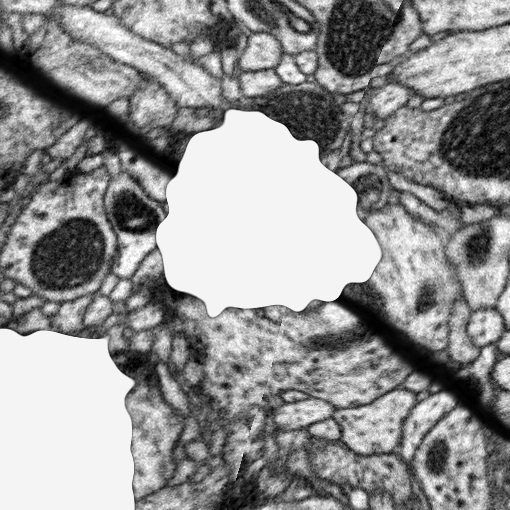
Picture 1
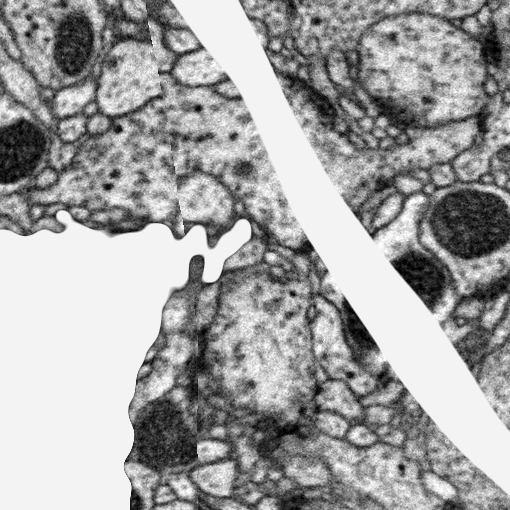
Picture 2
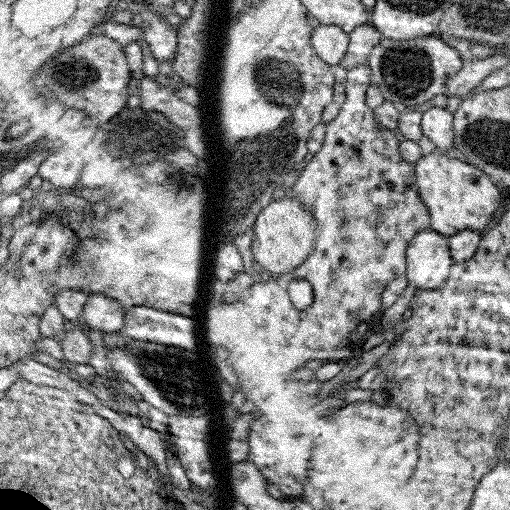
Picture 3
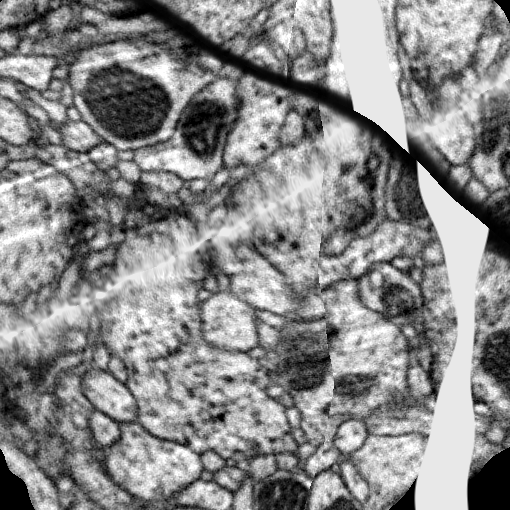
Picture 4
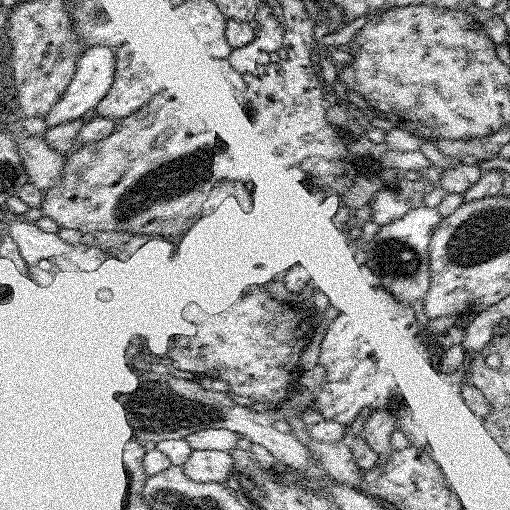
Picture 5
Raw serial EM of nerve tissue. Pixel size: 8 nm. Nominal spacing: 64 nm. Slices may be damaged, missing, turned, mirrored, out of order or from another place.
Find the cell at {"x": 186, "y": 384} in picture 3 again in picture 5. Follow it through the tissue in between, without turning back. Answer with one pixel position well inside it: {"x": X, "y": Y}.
{"x": 400, "y": 252}

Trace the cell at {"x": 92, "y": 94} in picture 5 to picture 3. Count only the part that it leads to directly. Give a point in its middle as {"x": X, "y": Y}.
{"x": 437, "y": 123}

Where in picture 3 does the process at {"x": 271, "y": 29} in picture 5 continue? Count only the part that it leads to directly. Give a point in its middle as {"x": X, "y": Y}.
{"x": 428, "y": 262}

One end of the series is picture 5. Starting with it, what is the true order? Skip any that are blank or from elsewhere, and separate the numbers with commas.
5, 1, 4, 2, 3

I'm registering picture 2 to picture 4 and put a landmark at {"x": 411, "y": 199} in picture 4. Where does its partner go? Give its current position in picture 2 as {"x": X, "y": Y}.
{"x": 161, "y": 416}

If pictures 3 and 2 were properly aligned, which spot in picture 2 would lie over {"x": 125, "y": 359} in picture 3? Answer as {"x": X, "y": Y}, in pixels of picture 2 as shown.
{"x": 370, "y": 373}

